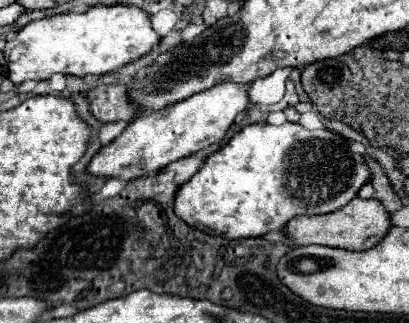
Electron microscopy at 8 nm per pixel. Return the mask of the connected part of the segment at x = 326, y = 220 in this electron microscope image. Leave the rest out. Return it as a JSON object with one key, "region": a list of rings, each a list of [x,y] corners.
{"region":[[[352,198],[344,208],[330,212],[330,214],[322,214],[322,216],[298,216],[292,218],[288,222],[288,226],[284,228],[284,234],[296,244],[296,246],[306,246],[306,244],[320,244],[320,246],[330,246],[330,248],[346,248],[346,250],[368,250],[372,246],[376,246],[382,236],[386,236],[388,228],[392,226],[388,212],[384,210],[384,206],[370,198],[370,200],[362,200],[362,198]]]}

